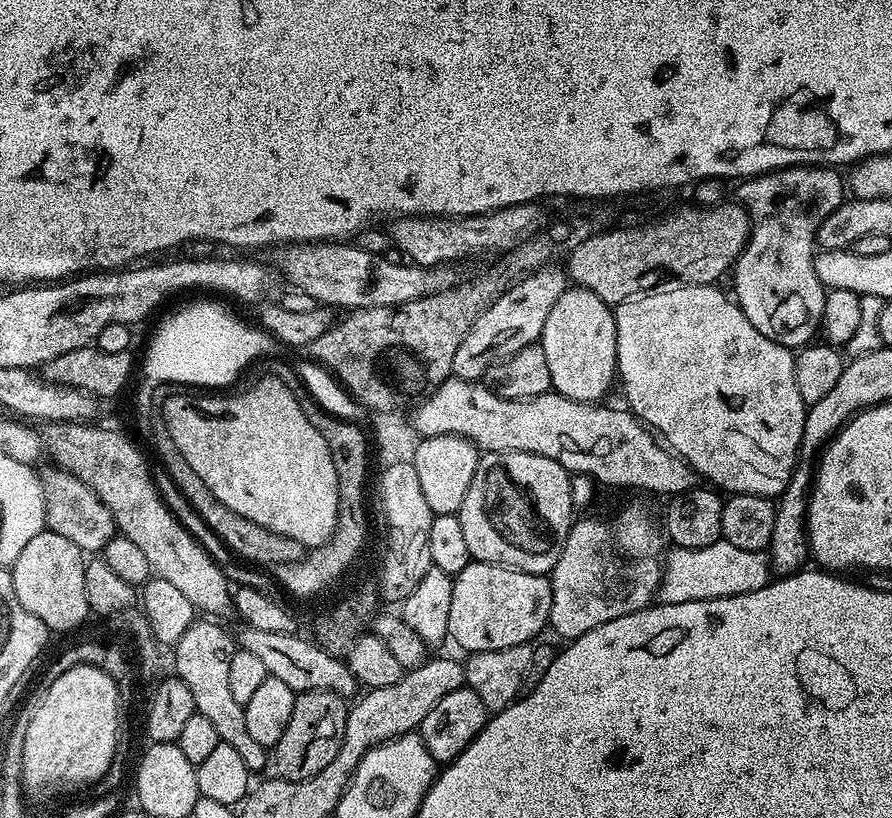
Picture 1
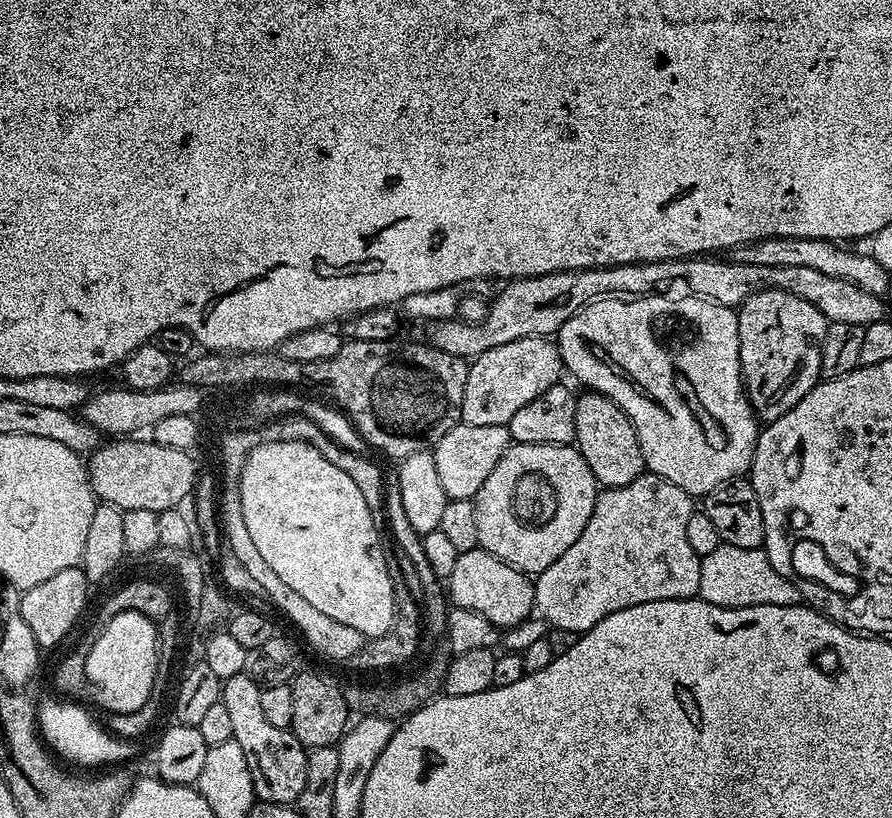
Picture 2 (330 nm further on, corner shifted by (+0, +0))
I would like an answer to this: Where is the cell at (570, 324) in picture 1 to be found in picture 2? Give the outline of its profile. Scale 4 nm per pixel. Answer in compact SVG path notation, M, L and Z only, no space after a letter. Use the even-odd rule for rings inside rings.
M584 390L581 393L576 396L574 410L575 447L579 448L582 458L586 458L586 466L590 466L597 485L617 488L626 486L626 482L634 482L634 478L644 475L646 469L630 418L601 392Z

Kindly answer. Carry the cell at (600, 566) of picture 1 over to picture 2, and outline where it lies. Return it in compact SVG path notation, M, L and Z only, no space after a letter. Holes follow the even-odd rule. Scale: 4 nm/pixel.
M645 471L644 475L634 478L634 482L626 482L626 486L604 488L597 491L596 501L594 502L594 514L590 518L590 522L586 522L586 530L582 530L582 534L578 534L578 542L574 542L574 546L570 546L570 550L566 550L566 554L562 554L562 558L558 558L558 562L546 566L546 570L542 570L535 577L535 611L553 628L561 628L562 630L583 634L594 626L598 626L598 622L602 622L602 618L606 618L618 610L626 610L630 606L642 606L642 602L693 599L700 591L700 562L702 557L694 554L694 550L690 547L690 542L686 539L686 526L690 522L692 511L694 511L693 497L689 496L686 490L682 490L682 486L674 486L674 482L666 482L666 478L656 476L650 471Z

